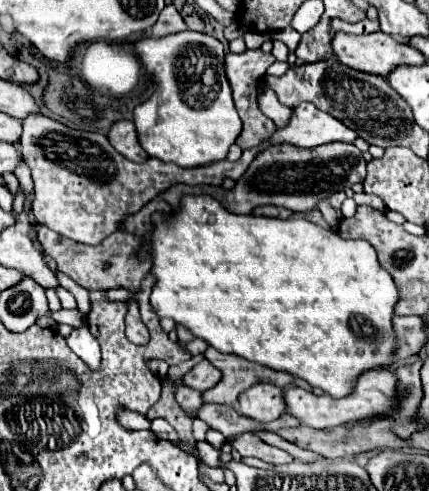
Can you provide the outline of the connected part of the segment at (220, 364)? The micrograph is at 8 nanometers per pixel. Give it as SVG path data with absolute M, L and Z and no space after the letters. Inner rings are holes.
M207 347L205 359L209 359L217 369L223 369L223 377L215 387L201 393L203 403L227 404L239 412L239 393L253 383L273 383L277 387L289 387L295 383L291 373L263 367L259 363L241 359L239 355L221 353L215 347Z

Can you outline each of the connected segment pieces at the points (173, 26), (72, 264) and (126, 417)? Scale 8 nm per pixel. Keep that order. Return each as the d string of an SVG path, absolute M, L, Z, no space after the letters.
M167 5L161 13L157 23L153 25L153 37L161 37L161 35L169 35L169 33L177 33L187 29L185 21L181 19L181 15L177 13L177 9L173 5Z
M47 231L47 253L57 263L57 269L69 275L75 283L89 291L101 291L101 289L127 289L131 295L137 295L141 281L149 273L149 261L137 261L135 251L141 243L141 237L133 237L131 233L115 231L111 233L99 247L83 245L71 239L63 239L63 235L55 231Z
M121 411L121 423L127 423L129 429L149 429L151 421L147 417L143 417L141 413L133 413L133 411Z

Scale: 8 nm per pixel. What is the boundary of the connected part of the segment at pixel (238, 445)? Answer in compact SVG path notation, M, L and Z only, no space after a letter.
M241 433L237 437L231 437L229 443L233 449L237 449L241 453L241 457L259 457L267 463L277 463L277 465L293 461L293 457L289 453L267 445L255 433Z

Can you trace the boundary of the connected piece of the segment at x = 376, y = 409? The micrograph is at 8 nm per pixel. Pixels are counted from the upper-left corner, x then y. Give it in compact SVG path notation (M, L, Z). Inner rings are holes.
M365 371L357 377L357 385L345 399L335 399L331 395L315 395L311 391L305 391L301 387L289 387L283 391L283 401L287 405L287 415L293 415L299 419L301 425L309 425L313 429L331 429L349 421L361 421L361 419L373 419L391 415L395 409L393 395L397 393L397 381L391 371Z

